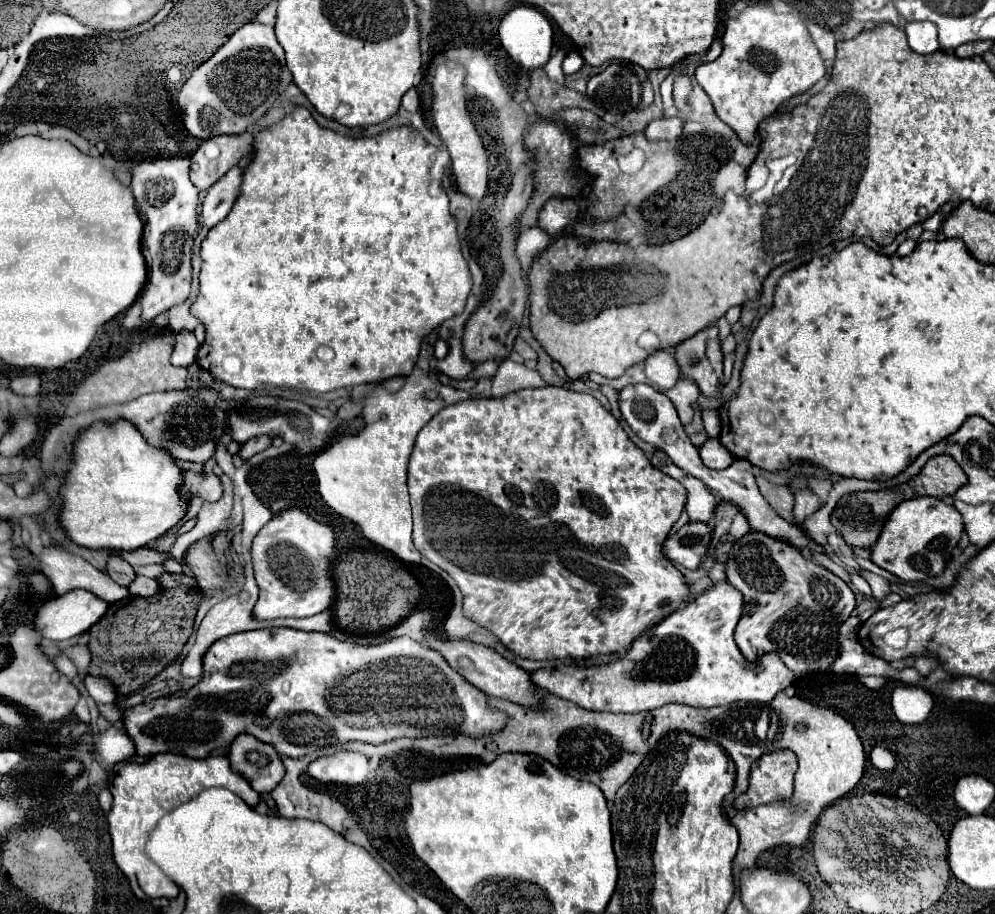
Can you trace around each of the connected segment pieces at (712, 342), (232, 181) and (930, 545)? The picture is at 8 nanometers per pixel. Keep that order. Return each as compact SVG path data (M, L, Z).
M708 326L692 338L680 342L674 350L674 358L682 376L692 378L700 392L706 396L718 396L722 390L722 350L718 338L718 326Z
M236 166L224 178L220 178L212 188L208 188L200 212L200 222L206 228L216 226L224 216L228 216L240 192L240 182L242 182L242 168Z
M912 498L890 514L878 542L872 546L872 562L906 582L924 582L944 572L962 530L964 522L954 506L938 498Z

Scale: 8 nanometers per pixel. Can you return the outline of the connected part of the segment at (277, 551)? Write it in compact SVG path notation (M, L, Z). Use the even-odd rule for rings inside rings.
M298 508L274 516L272 522L268 522L252 542L254 578L260 588L260 598L254 606L254 616L258 620L274 620L274 618L306 618L324 612L332 604L332 582L328 582L330 558L334 558L334 532L330 526L316 522Z

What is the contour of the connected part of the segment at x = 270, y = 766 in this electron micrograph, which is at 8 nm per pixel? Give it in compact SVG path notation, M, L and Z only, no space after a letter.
M240 734L230 746L230 768L242 774L260 792L272 792L284 778L284 766L276 750L250 734Z

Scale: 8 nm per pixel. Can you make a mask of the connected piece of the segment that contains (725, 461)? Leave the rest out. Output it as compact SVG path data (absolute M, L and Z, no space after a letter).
M718 438L708 440L706 444L700 446L700 458L702 458L704 466L708 466L712 470L724 470L734 462L734 458L728 454L728 450L724 450L724 446L720 444Z

